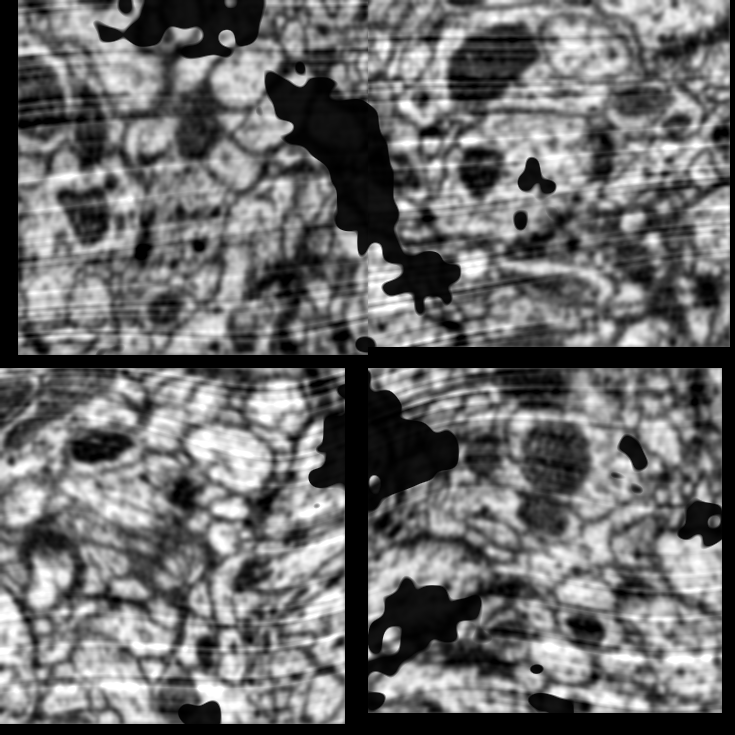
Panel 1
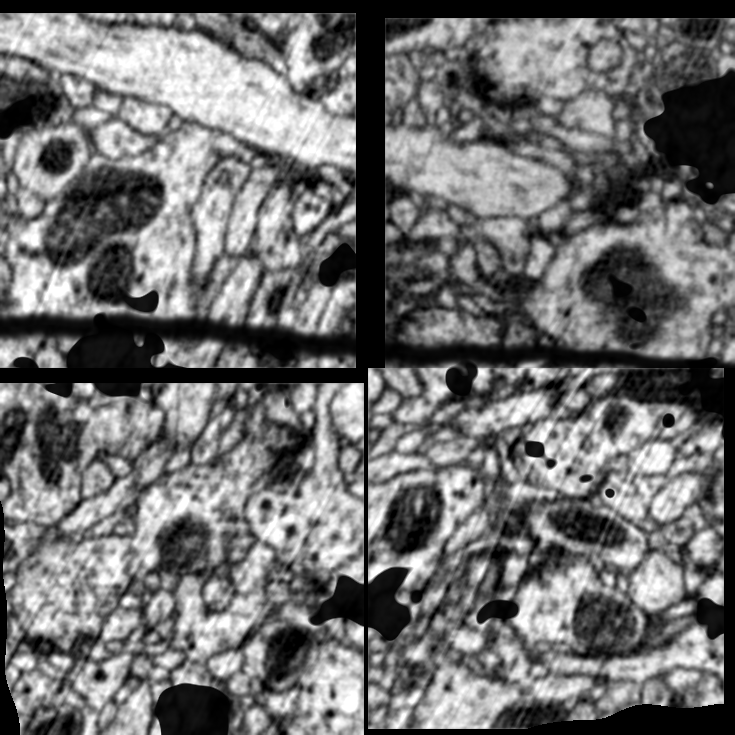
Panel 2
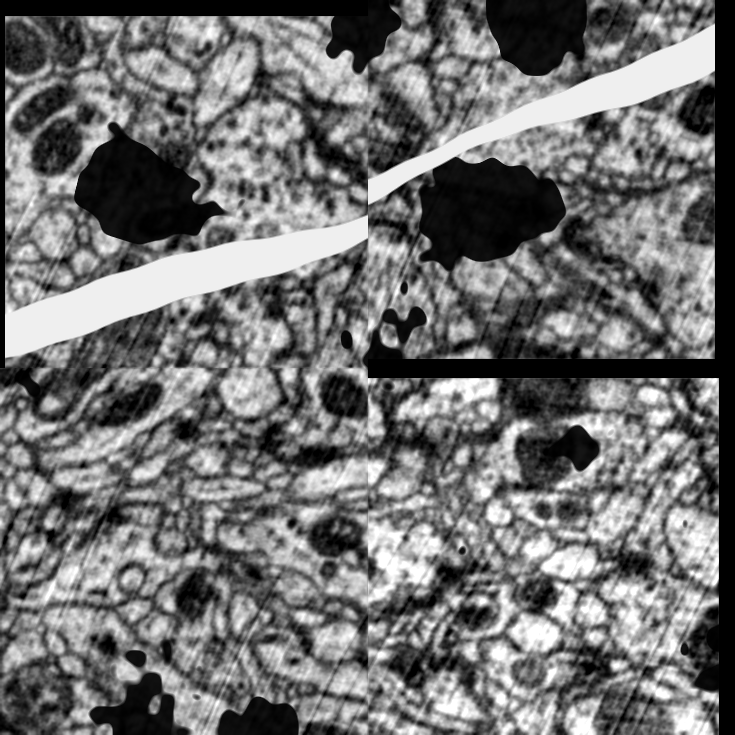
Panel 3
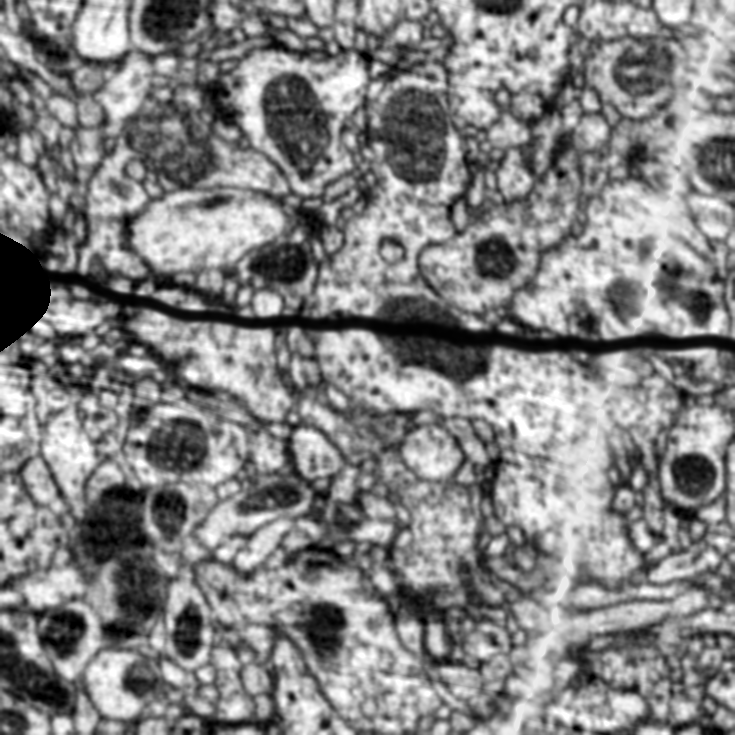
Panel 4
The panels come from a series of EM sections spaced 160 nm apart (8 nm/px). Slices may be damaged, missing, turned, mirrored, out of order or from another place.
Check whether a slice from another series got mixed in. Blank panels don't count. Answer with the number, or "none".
none

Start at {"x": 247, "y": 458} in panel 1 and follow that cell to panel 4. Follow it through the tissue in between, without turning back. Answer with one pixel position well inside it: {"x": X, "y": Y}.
{"x": 433, "y": 454}

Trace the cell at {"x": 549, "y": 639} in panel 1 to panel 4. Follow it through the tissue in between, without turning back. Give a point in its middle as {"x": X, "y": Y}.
{"x": 119, "y": 684}

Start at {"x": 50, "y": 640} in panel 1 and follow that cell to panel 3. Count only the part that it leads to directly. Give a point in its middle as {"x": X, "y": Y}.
{"x": 126, "y": 536}

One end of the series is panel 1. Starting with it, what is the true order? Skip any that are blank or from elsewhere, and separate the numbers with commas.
1, 3, 2, 4

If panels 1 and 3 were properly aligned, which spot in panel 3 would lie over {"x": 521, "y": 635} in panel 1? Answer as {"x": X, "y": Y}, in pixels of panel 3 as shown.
{"x": 494, "y": 616}

